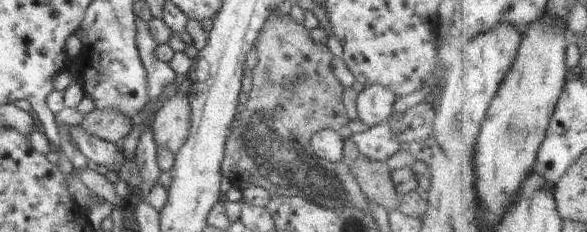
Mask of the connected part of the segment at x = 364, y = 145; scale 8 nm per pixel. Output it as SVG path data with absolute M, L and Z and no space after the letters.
M388 122L373 126L363 133L344 131L353 141L353 147L359 149L359 155L371 161L386 162L395 153L400 151L400 141L396 139L394 131Z

